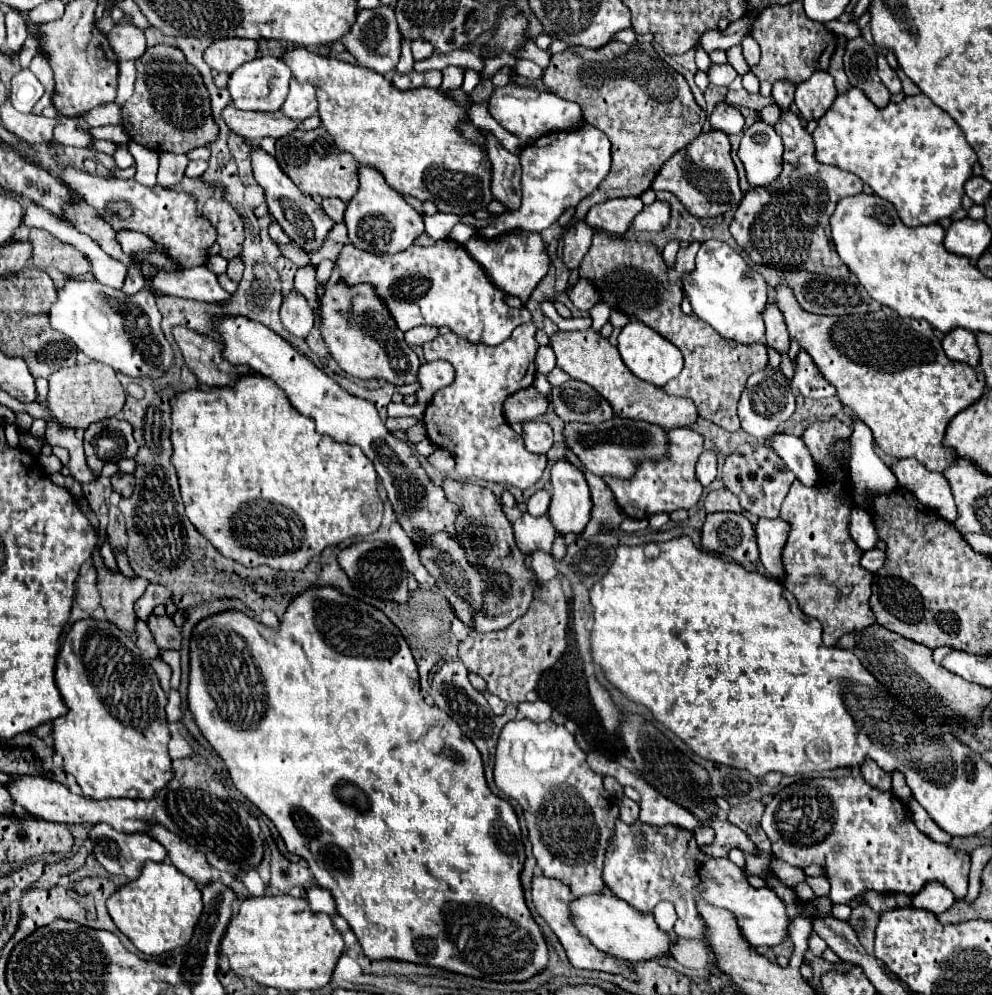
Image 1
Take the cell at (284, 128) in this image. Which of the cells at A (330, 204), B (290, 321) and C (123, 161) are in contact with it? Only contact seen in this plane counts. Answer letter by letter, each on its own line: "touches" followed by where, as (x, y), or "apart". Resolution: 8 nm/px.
A: apart
B: apart
C: apart

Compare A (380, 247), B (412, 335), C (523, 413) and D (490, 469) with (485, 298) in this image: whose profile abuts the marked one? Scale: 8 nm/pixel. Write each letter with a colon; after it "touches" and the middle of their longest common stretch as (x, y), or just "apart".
A: touches (384, 253)
B: touches (421, 325)
C: apart
D: touches (490, 345)

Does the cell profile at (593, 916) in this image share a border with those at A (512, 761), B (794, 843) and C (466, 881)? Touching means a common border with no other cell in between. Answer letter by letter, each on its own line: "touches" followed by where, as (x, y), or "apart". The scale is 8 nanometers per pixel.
A: touches (587, 894)
B: apart
C: apart

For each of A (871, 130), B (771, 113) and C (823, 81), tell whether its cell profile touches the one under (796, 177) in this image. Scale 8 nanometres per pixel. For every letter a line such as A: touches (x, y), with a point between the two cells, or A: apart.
A: touches (833, 165)
B: touches (780, 112)
C: touches (794, 93)

